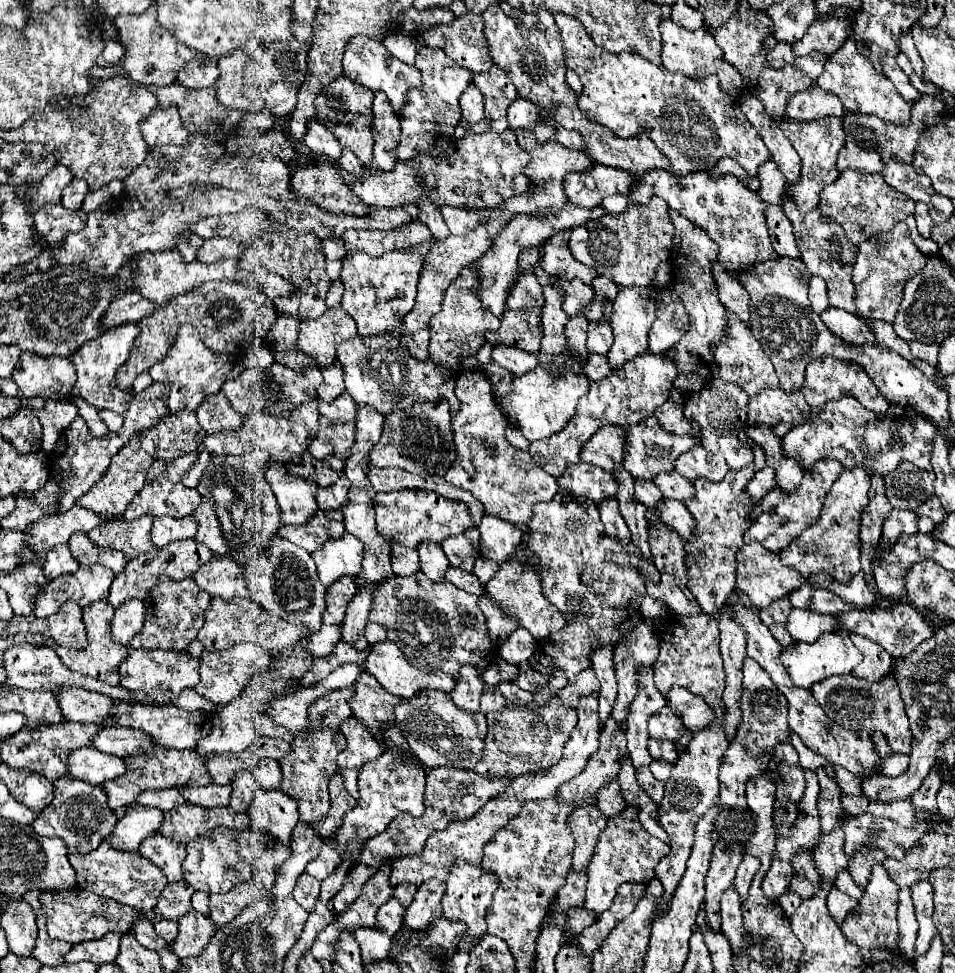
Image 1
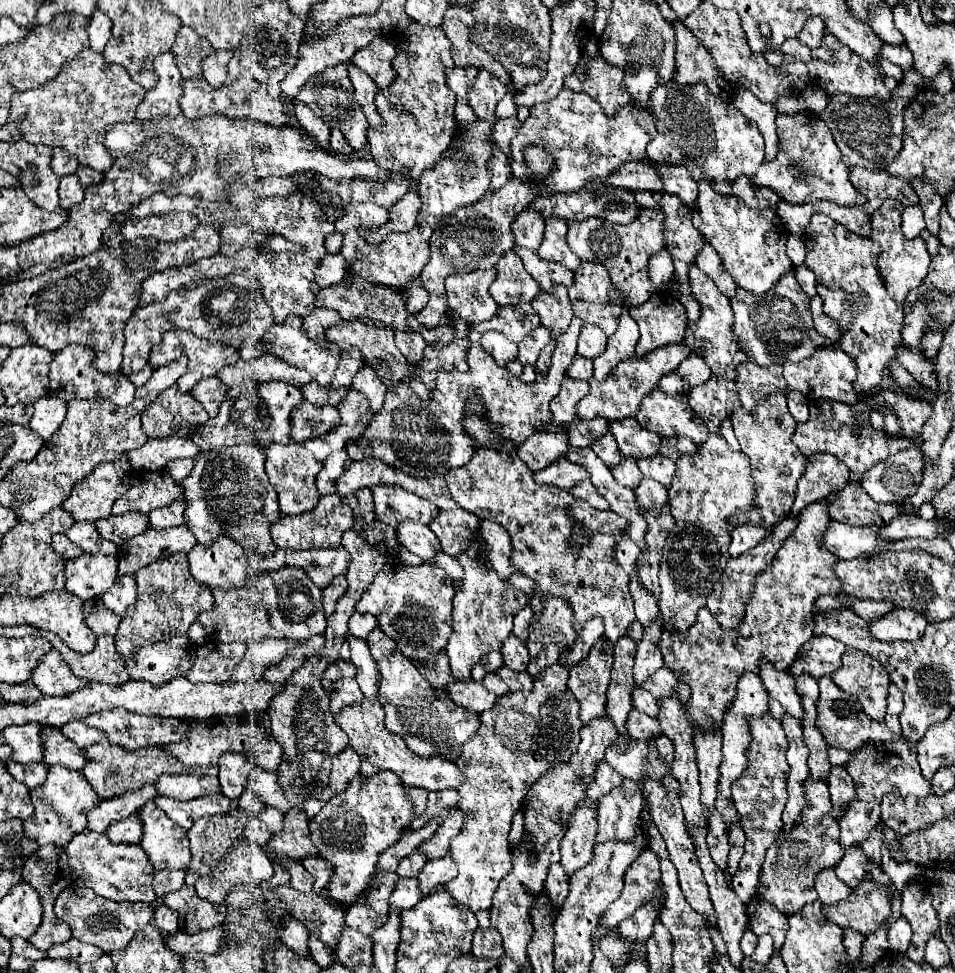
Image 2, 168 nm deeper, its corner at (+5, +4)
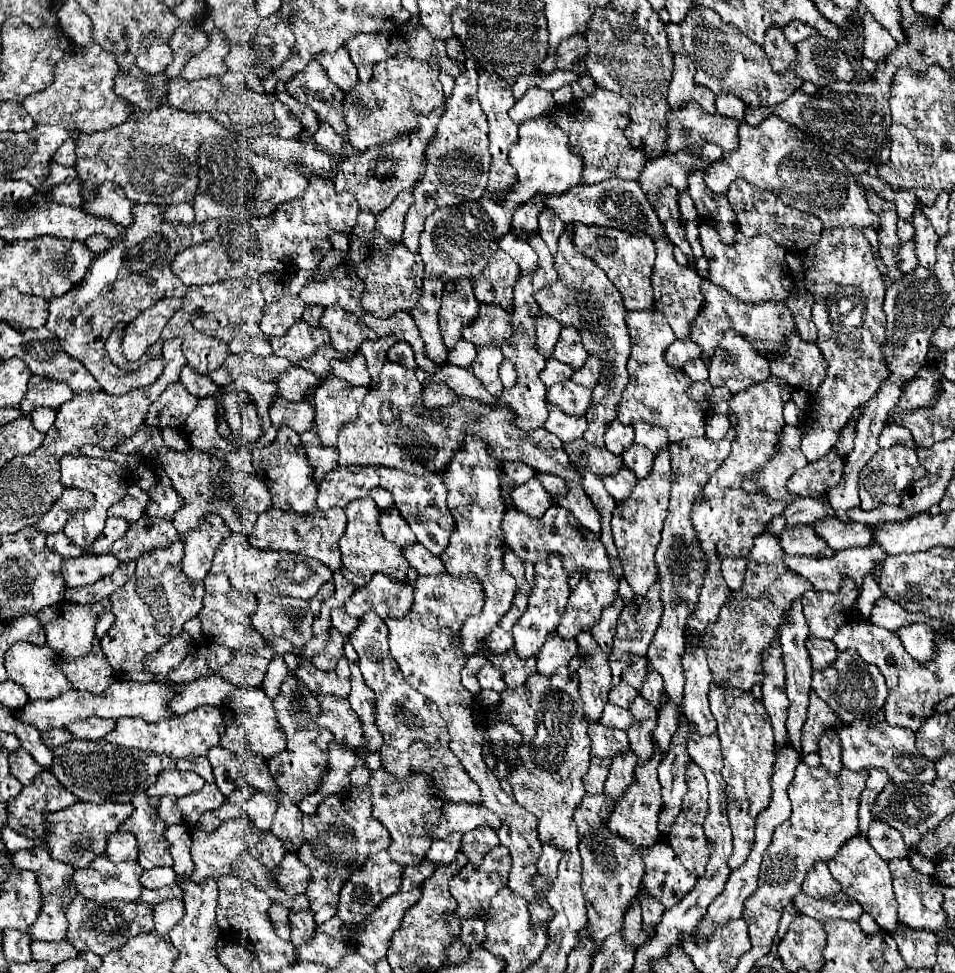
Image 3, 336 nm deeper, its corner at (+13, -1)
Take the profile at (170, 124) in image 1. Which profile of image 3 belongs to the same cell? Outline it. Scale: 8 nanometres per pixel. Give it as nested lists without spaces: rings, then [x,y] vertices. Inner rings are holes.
[[[151,42],[149,50],[145,50],[137,56],[137,66],[145,74],[153,74],[153,76],[165,72],[169,62],[173,62],[173,52],[167,42]]]

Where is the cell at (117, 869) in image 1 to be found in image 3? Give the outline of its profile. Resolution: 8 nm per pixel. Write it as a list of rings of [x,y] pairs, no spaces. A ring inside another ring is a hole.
[[[97,856],[87,868],[75,868],[73,872],[73,882],[79,890],[79,894],[83,894],[85,898],[93,900],[93,902],[107,902],[107,900],[123,900],[123,902],[137,902],[139,896],[141,896],[141,878],[143,874],[143,868],[133,862],[133,860],[127,860],[127,862],[121,862],[121,864],[115,864],[111,862],[107,856]]]

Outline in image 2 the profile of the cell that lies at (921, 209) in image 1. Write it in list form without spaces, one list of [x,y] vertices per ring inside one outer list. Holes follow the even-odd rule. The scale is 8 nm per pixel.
[[[919,205],[913,207],[905,207],[903,209],[903,233],[907,239],[913,239],[921,233],[921,229],[925,229],[925,221],[923,221],[923,211]]]

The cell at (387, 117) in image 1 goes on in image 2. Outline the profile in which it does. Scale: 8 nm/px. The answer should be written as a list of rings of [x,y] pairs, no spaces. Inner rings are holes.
[[[347,61],[347,73],[349,73],[349,79],[355,87],[355,99],[361,103],[363,113],[367,115],[369,127],[379,127],[381,125],[381,115],[377,113],[377,109],[373,105],[373,99],[377,95],[377,85],[371,81],[371,77],[365,71],[353,67],[351,61]]]

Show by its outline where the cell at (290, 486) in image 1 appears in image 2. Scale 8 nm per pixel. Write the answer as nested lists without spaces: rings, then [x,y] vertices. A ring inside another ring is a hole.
[[[297,443],[277,445],[277,447],[269,449],[265,471],[269,475],[271,485],[279,493],[279,505],[281,505],[283,513],[289,513],[289,515],[305,513],[305,511],[313,509],[313,505],[317,505],[317,501],[321,499],[321,495],[317,493],[317,487],[315,487],[315,479],[317,479],[317,473],[321,471],[321,463],[317,463],[313,453],[309,453],[307,449],[303,449]]]

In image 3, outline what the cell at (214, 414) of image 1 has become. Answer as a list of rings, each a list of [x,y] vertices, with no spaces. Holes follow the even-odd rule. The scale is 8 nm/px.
[[[185,366],[181,370],[181,382],[185,384],[185,388],[189,390],[189,394],[197,396],[197,398],[205,398],[211,396],[219,390],[219,386],[215,382],[211,382],[209,376],[201,376],[201,374],[193,374],[193,370],[189,370],[189,366]]]

